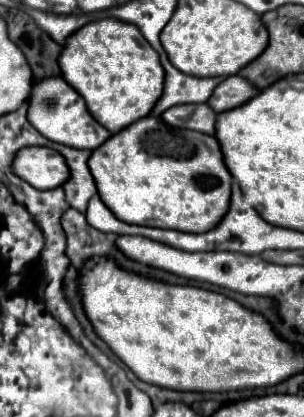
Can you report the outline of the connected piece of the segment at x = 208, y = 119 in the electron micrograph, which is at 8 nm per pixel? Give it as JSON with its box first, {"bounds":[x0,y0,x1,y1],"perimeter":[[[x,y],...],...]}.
{"bounds":[162,103,216,135],"perimeter":[[[206,103],[170,107],[168,111],[162,113],[162,121],[172,127],[192,129],[208,135],[214,135],[214,117],[216,113]]]}

